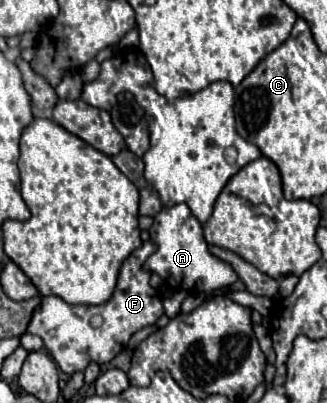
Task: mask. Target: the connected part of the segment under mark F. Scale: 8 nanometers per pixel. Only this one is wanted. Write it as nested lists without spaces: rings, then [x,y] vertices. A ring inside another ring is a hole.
[[[152,241],[142,243],[134,249],[120,267],[118,283],[112,297],[102,305],[70,305],[58,295],[42,297],[42,305],[34,311],[32,321],[28,325],[28,333],[40,335],[44,341],[44,349],[54,357],[58,367],[72,375],[74,371],[84,371],[88,363],[110,363],[128,343],[128,339],[142,327],[156,323],[162,315],[162,301],[158,293],[150,287],[150,271],[144,271],[142,265],[150,253],[154,253],[156,245]],[[94,315],[102,317],[100,327],[92,327],[90,319]]]

